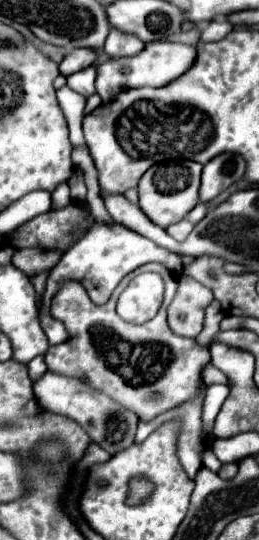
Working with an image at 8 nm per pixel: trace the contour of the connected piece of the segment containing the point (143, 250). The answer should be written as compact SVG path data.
M95 224L95 228L91 228L83 238L79 238L57 262L55 268L51 268L49 276L47 276L47 284L45 284L45 292L41 298L41 308L39 308L39 322L41 328L49 340L49 344L59 344L67 340L67 330L65 326L49 316L49 304L51 298L55 294L55 290L59 288L59 282L69 278L69 280L79 280L87 286L87 294L95 304L105 304L109 300L109 296L113 294L113 290L117 288L117 284L121 282L121 278L129 272L133 272L135 268L147 264L147 262L157 262L163 264L169 272L179 274L181 272L181 258L175 252L169 252L161 246L157 246L155 242L139 236L137 232L131 232L119 224L111 224L111 226L103 226L103 224Z

